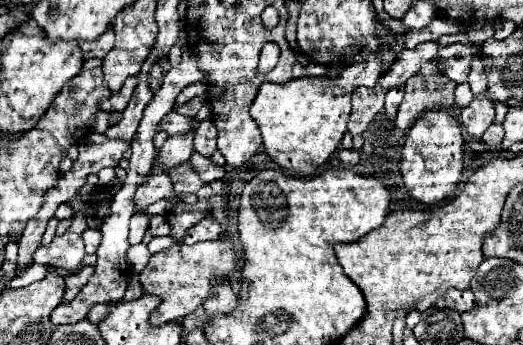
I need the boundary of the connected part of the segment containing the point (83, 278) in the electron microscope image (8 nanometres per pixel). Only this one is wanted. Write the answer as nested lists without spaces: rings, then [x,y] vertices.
[[[84,266],[78,274],[70,274],[66,276],[66,294],[64,294],[64,302],[74,300],[74,296],[82,290],[82,286],[86,286],[88,278],[94,274],[94,266]]]

